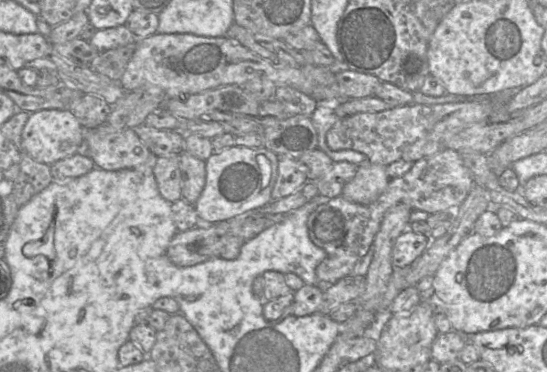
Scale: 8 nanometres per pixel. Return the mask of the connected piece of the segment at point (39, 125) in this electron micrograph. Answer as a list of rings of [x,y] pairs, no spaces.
[[[46,109],[30,113],[22,132],[22,147],[34,160],[51,165],[84,150],[84,128],[71,110]]]

